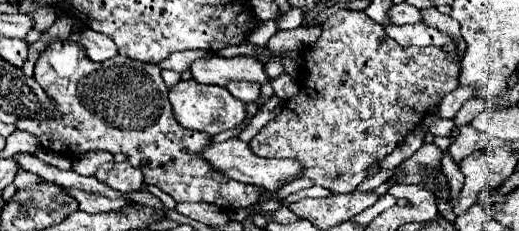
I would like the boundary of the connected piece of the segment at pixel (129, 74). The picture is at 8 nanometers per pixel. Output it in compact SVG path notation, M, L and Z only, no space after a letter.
M55 40L39 52L33 76L57 102L57 114L53 120L43 122L33 118L19 119L16 128L35 134L43 150L63 156L99 150L125 154L131 166L145 172L145 184L155 184L177 202L207 202L223 210L253 206L265 190L261 186L231 180L213 168L203 158L203 150L211 146L211 136L187 130L171 116L171 104L167 100L167 86L161 78L161 70L171 68L183 72L189 70L195 60L209 56L209 52L191 50L177 52L163 64L143 64L125 56L115 56L103 64L95 64L85 56L85 48L81 44Z

